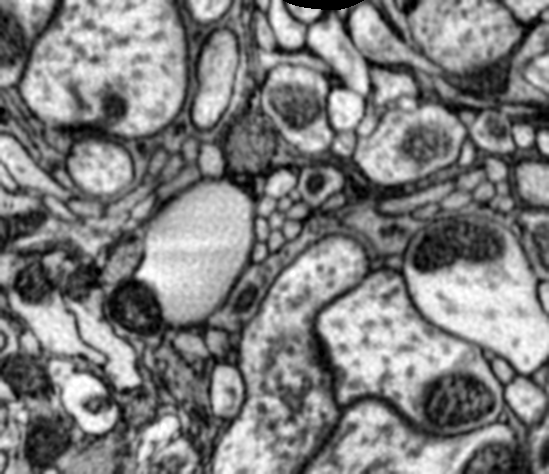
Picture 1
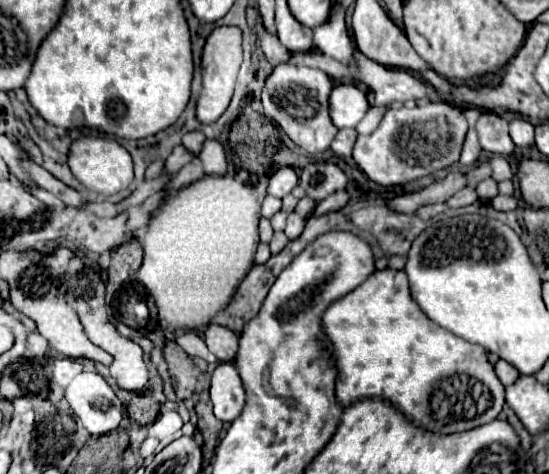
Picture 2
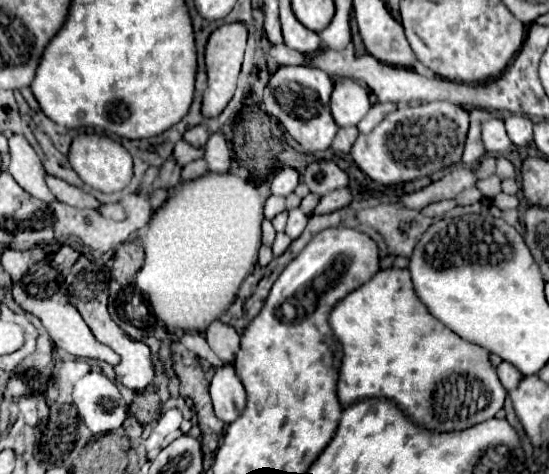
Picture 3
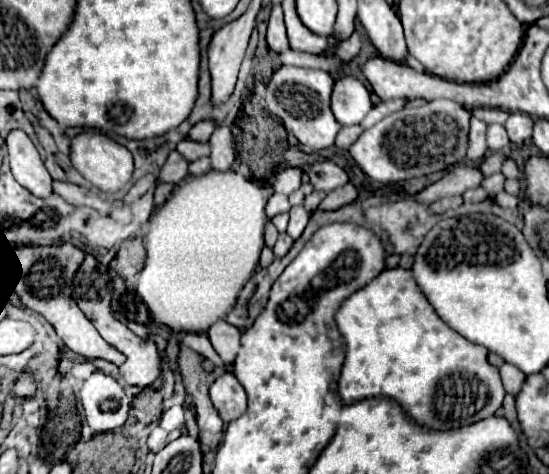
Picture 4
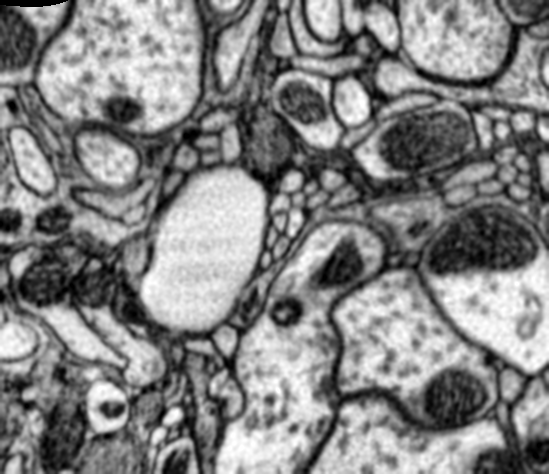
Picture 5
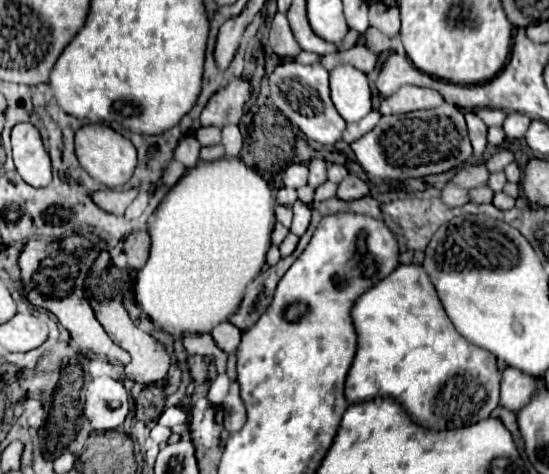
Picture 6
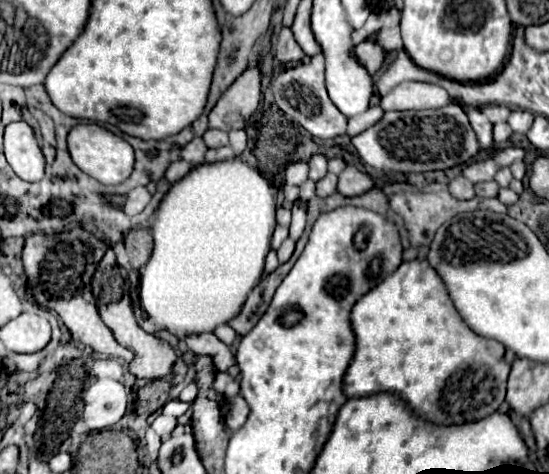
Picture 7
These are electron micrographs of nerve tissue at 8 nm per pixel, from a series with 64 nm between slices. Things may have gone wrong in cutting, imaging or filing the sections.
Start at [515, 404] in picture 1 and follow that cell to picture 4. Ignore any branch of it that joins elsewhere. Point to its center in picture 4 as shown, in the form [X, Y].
[540, 410]

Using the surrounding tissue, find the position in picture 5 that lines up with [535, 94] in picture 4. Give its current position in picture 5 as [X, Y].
[534, 93]

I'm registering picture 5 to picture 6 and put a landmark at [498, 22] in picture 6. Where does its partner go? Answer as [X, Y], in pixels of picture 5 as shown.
[495, 22]

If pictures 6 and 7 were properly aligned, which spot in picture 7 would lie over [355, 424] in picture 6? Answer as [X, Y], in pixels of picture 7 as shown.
[353, 418]

